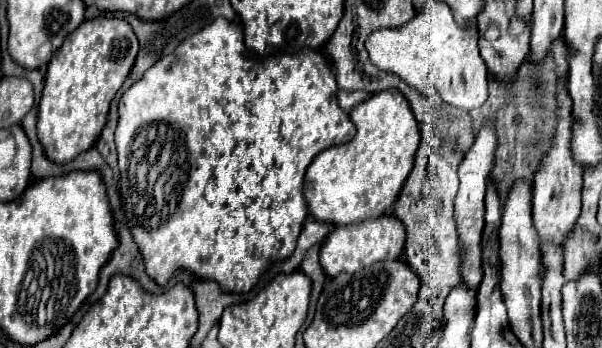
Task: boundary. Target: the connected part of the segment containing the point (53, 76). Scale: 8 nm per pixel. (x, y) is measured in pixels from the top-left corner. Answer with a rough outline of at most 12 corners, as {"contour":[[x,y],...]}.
{"contour":[[83,21],[53,53],[37,121],[49,161],[95,145],[137,51]]}

